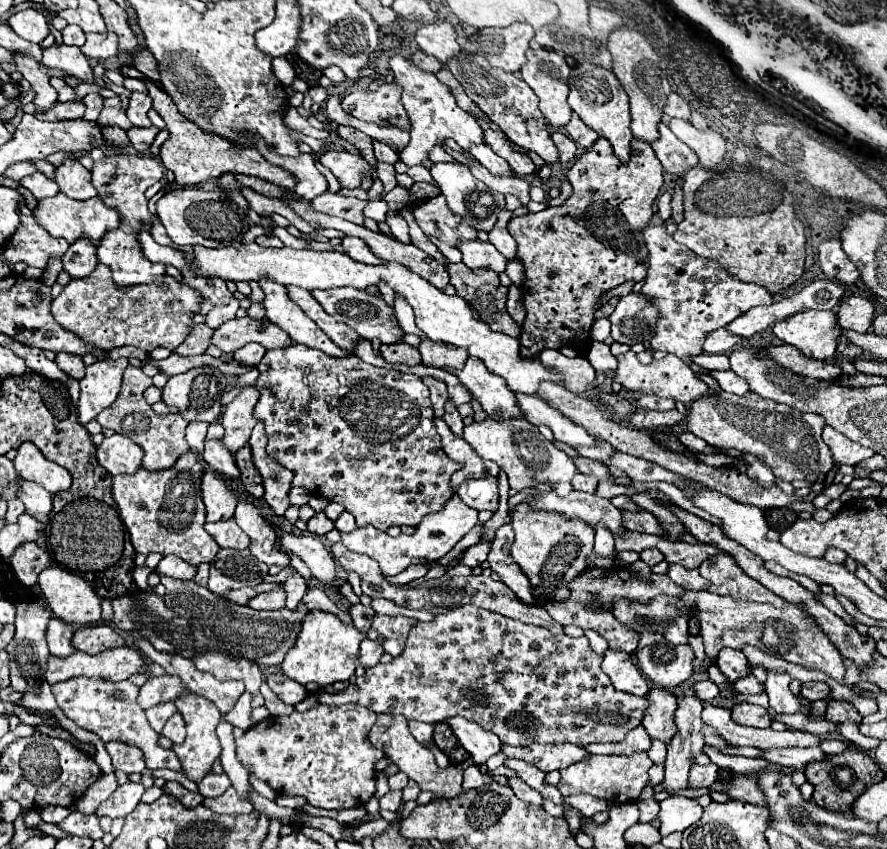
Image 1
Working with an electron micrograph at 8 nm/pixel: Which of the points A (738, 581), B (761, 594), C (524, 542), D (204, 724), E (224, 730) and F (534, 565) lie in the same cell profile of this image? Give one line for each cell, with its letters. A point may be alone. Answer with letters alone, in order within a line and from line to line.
A B
C F
D
E

